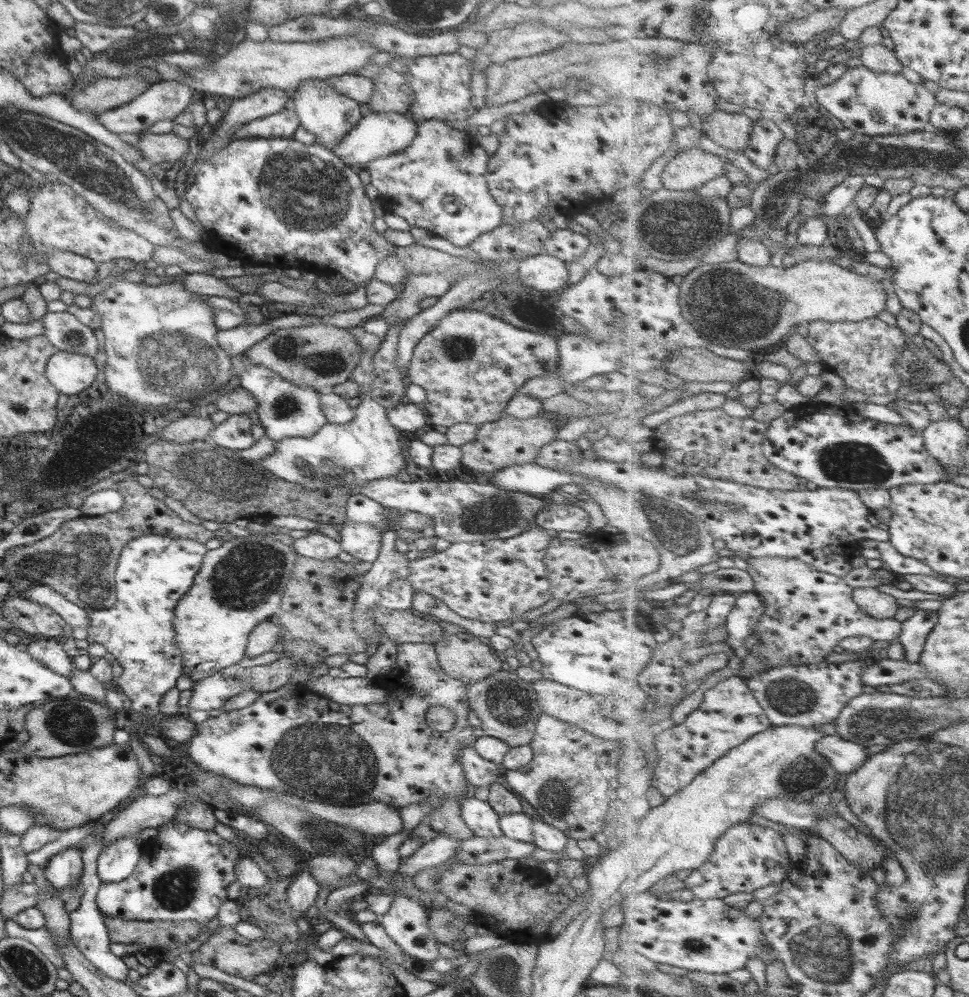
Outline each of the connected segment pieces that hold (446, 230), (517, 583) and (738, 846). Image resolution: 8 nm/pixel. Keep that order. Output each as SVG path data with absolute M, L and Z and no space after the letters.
M423 119L417 125L413 140L407 148L370 160L365 170L370 174L370 184L378 191L383 205L394 205L394 208L384 208L385 212L403 218L409 227L421 228L431 235L451 242L453 246L463 248L469 246L481 234L501 225L501 208L489 195L484 177L487 159L485 151L467 133L451 129L437 119Z
M533 526L517 536L510 536L509 538L504 538L503 540L491 539L484 541L451 543L446 549L433 553L431 556L408 561L408 577L406 578L406 581L412 585L412 591L414 593L424 592L425 594L429 594L429 596L433 596L433 598L440 600L443 604L446 604L449 607L449 610L452 610L461 618L467 618L481 623L501 622L501 620L511 619L516 620L519 616L521 616L521 614L527 612L527 610L537 608L538 606L545 604L545 602L550 599L551 593L548 591L549 581L546 579L546 570L543 560L544 548L547 544L549 544L551 539L553 538L550 538L550 536L543 529Z
M742 823L729 828L716 841L710 859L703 867L692 870L684 881L686 888L700 899L722 899L737 892L752 893L765 886L779 885L788 877L785 870L790 860L787 856L785 840L780 832L759 824Z

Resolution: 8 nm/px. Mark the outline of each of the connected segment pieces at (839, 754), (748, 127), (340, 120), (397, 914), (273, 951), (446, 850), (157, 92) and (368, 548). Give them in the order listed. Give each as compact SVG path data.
M839 735L825 736L815 745L815 752L825 757L842 777L860 769L872 755L865 746L849 742Z
M719 110L706 116L701 131L704 136L723 148L745 152L754 129L754 120L743 113Z
M311 78L303 79L294 90L290 106L297 115L298 123L307 132L310 132L314 142L329 150L341 142L357 121L362 117L359 110L360 103L348 99L346 96L337 94L326 79Z
M393 893L390 907L377 922L401 952L417 961L433 963L439 958L437 941L427 926L429 909L407 895Z
M220 927L207 941L194 952L191 952L191 963L204 964L217 970L252 981L261 973L269 973L275 968L275 962L280 956L280 945L269 939L248 940L233 931L233 927Z
M447 835L424 840L423 844L411 856L399 861L397 872L403 876L411 877L429 866L437 866L454 856L458 844L460 844L460 840Z
M160 80L158 83L150 84L133 100L97 114L93 112L93 115L95 115L97 122L101 123L113 134L137 135L154 122L157 122L157 120L173 120L175 116L187 108L187 105L191 102L191 96L193 96L193 89L185 83Z
M344 521L341 524L340 547L355 561L373 562L379 554L380 532L373 524Z

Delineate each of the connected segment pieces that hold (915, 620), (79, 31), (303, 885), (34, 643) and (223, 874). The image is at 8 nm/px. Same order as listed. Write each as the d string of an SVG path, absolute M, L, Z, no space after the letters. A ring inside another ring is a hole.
M919 609L909 620L901 623L900 641L906 650L906 660L903 661L909 664L920 662L928 636L937 621L938 611Z
M75 21L72 28L74 37L79 40L83 48L87 48L93 54L105 50L120 38L129 38L136 34L132 26L114 27L109 24Z
M308 868L299 870L286 890L286 903L290 906L294 917L304 916L306 910L314 904L318 890L319 886L312 879Z
M34 638L27 646L26 651L31 658L39 661L51 672L64 678L71 676L73 668L71 653L63 650L61 643L55 639Z
M170 821L158 826L161 850L140 856L135 868L119 882L100 883L96 905L101 914L134 921L195 921L207 924L227 899L225 888L236 880L234 865L241 853L214 831Z

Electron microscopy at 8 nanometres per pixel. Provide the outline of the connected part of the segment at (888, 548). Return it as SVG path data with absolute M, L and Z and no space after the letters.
M878 542L876 548L880 553L880 560L883 562L884 567L896 573L899 577L907 574L929 575L933 578L939 576L939 573L928 564L903 556L890 542Z

